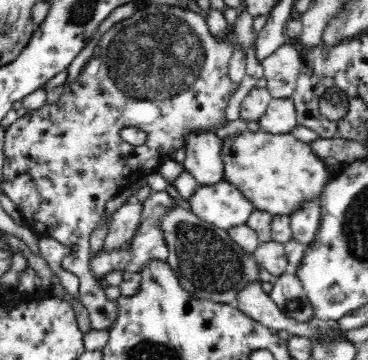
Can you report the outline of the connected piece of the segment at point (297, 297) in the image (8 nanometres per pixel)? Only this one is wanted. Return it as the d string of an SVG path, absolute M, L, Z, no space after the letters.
M290 270L275 278L270 298L279 309L301 323L309 323L314 317L314 309L296 274Z

